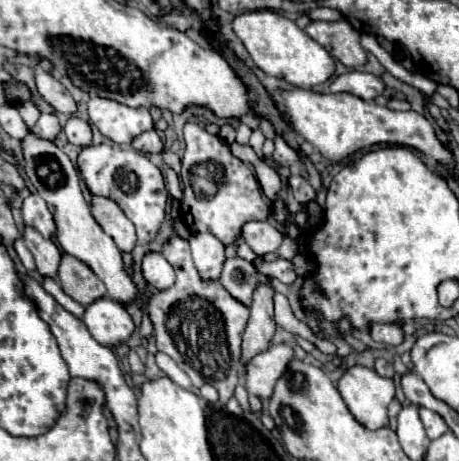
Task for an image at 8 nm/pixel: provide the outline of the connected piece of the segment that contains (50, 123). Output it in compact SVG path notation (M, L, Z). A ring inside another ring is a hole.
M41 113L39 121L33 127L33 133L39 135L39 137L43 137L43 139L55 139L59 131L61 131L59 119L53 113Z

